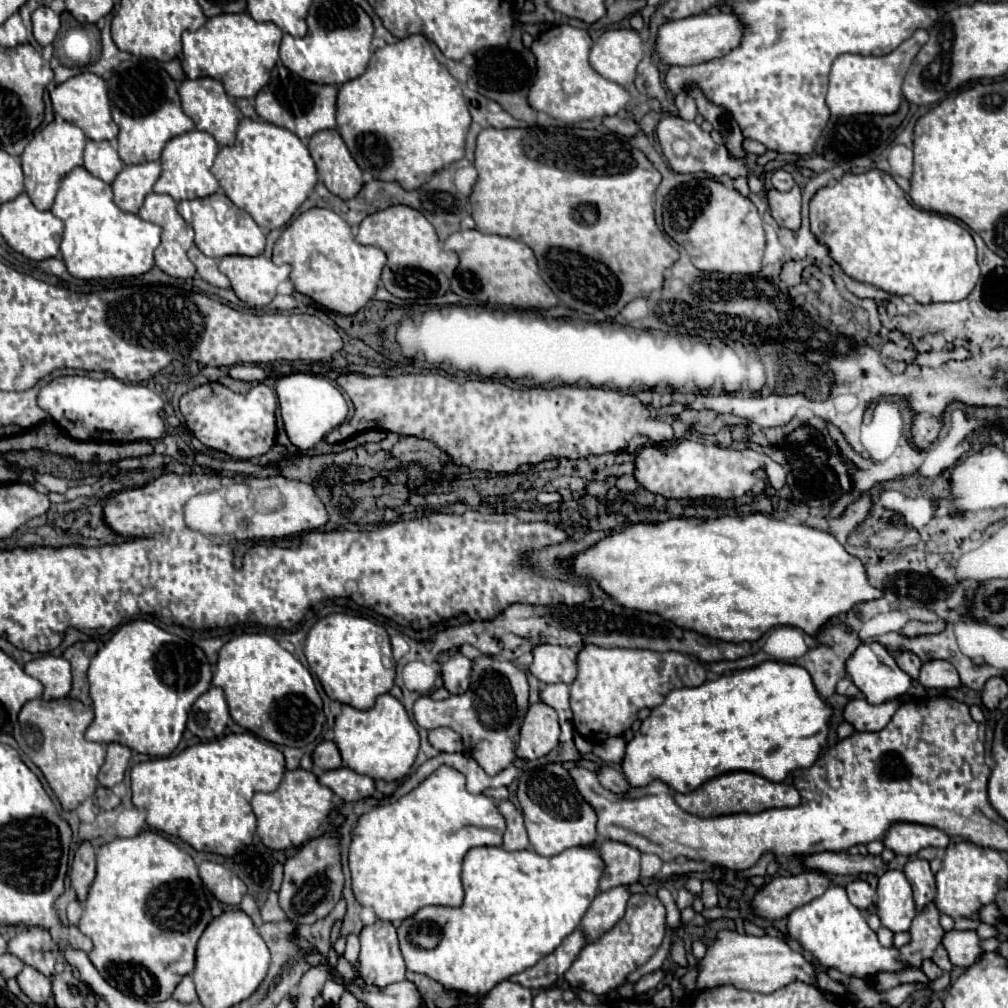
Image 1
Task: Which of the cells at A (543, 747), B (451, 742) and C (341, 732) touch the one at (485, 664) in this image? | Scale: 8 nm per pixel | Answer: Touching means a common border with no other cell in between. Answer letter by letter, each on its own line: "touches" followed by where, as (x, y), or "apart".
A: touches (519, 731)
B: touches (451, 729)
C: touches (412, 719)

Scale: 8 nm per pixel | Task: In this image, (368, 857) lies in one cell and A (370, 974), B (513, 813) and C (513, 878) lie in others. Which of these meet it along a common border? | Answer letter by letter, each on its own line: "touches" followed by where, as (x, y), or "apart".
A: touches (388, 921)
B: touches (503, 819)
C: touches (461, 883)

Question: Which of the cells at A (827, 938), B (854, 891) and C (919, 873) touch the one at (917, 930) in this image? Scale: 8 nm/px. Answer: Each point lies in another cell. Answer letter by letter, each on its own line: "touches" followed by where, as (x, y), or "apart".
A: touches (902, 959)
B: apart
C: touches (924, 905)

